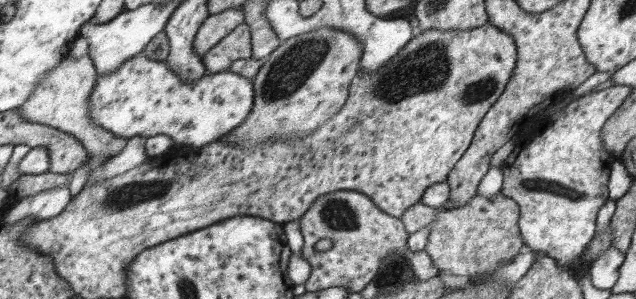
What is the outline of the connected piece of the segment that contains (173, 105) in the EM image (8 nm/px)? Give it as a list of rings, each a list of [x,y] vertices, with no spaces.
[[[141,51],[133,59],[125,59],[115,71],[109,75],[97,75],[95,89],[89,97],[89,116],[93,118],[93,124],[111,132],[117,137],[128,140],[135,135],[151,137],[163,134],[171,137],[178,147],[205,146],[224,137],[235,127],[241,125],[249,117],[253,109],[252,80],[231,71],[221,73],[205,73],[195,83],[185,83],[165,61],[153,61]]]

